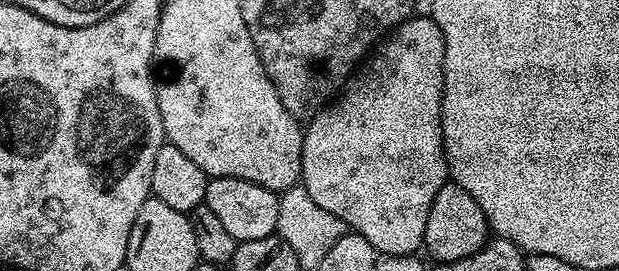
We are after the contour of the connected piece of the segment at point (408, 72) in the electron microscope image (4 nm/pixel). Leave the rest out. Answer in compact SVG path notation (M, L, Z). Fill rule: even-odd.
M430 17L405 19L379 44L378 50L367 60L368 68L365 71L357 70L352 78L344 84L339 94L327 106L307 120L306 126L303 128L304 144L302 145L302 165L300 166L302 186L308 190L310 197L314 197L314 202L317 205L322 205L322 209L326 209L326 213L334 213L334 217L338 217L344 222L345 228L351 229L366 241L370 241L370 245L374 245L374 249L382 249L382 253L416 255L423 248L426 217L430 217L430 205L434 205L434 197L438 197L438 189L442 189L442 185L449 182L450 179L448 158L444 155L444 138L440 120L442 97L444 96L445 53L446 45L442 37L442 29L438 29L434 20Z

